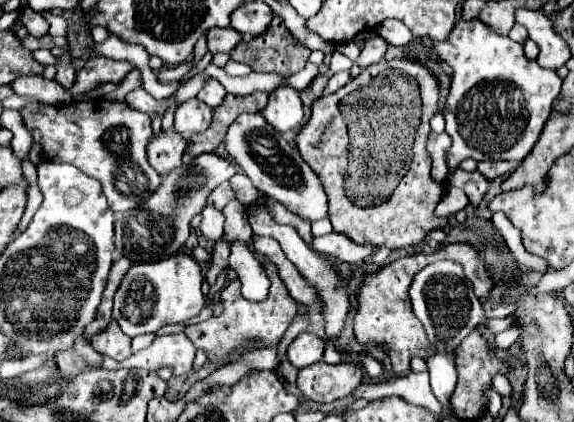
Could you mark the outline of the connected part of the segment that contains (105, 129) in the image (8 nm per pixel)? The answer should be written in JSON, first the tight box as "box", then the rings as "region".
{"box":[21,101,161,211],"region":[[[87,101],[73,105],[29,103],[21,111],[23,125],[41,133],[41,147],[49,161],[71,163],[85,175],[101,181],[111,211],[139,207],[161,185],[159,173],[147,161],[147,139],[151,137],[149,115],[113,101]]]}

